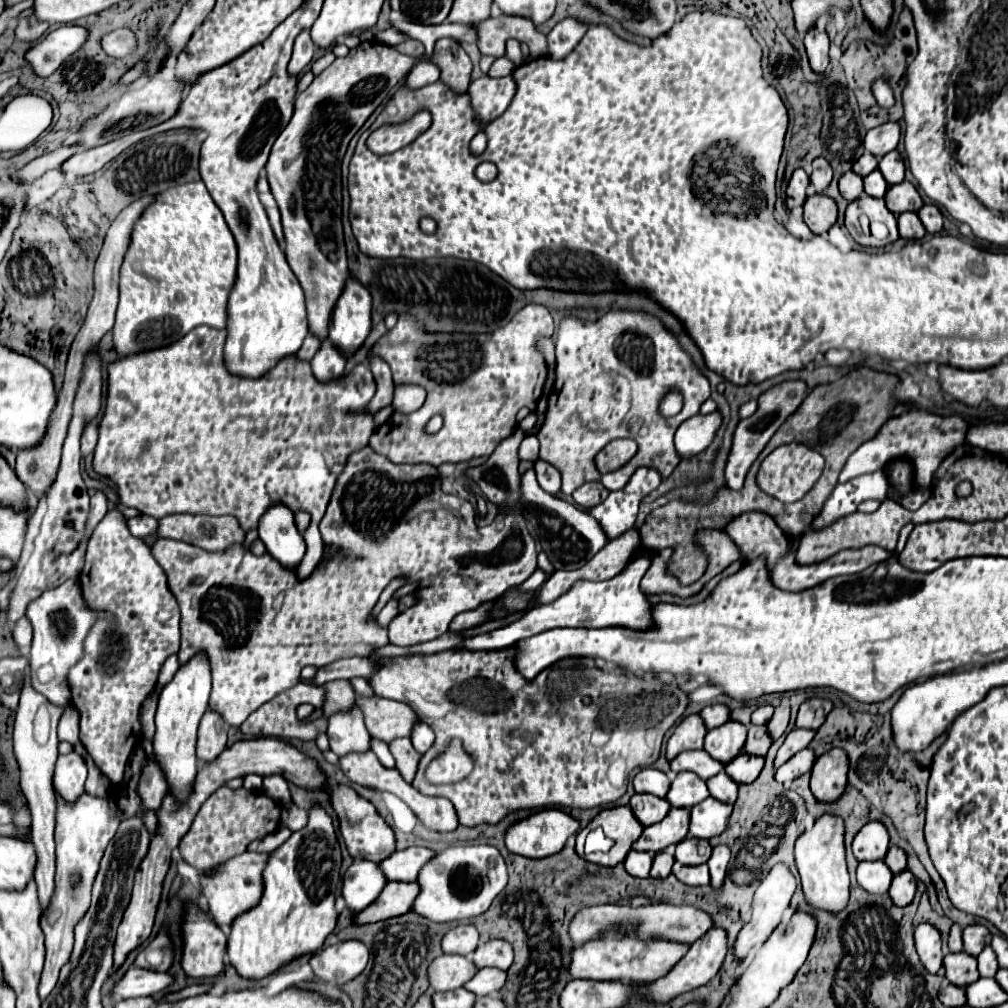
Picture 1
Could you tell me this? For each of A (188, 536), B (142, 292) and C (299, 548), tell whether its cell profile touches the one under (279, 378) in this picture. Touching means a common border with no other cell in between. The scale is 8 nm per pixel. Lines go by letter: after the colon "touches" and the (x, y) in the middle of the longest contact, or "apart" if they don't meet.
A: touches (207, 514)
B: touches (175, 341)
C: touches (270, 506)

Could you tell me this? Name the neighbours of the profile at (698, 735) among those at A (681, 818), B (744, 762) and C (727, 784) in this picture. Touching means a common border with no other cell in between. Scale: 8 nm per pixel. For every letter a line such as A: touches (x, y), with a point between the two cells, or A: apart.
A: apart
B: apart
C: apart

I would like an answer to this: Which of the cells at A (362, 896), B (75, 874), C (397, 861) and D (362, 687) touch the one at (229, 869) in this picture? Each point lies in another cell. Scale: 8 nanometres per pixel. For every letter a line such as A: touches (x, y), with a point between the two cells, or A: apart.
A: apart
B: apart
C: apart
D: apart

